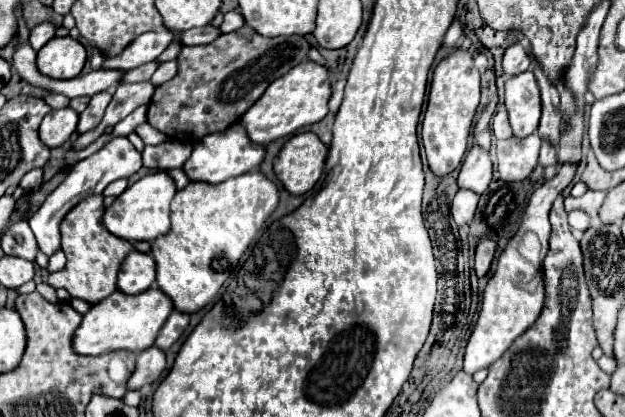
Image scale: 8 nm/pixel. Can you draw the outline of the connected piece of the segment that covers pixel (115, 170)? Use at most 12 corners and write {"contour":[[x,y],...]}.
{"contour":[[112,137],[46,197],[28,221],[40,251],[60,249],[60,223],[76,203],[130,177],[142,155]]}

